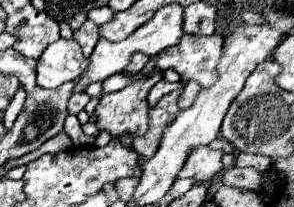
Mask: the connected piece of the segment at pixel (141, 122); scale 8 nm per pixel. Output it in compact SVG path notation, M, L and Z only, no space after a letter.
M162 71L128 83L124 89L104 93L96 107L96 125L110 131L114 137L122 133L142 135L148 129L148 91L164 77Z

